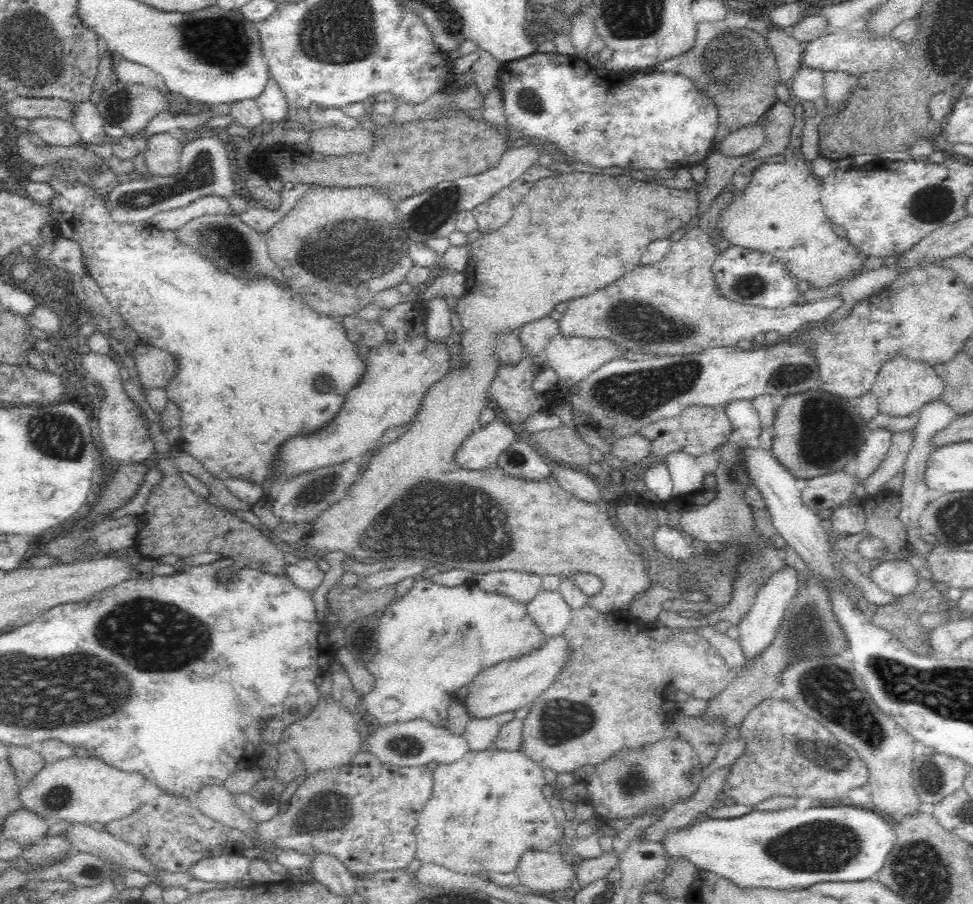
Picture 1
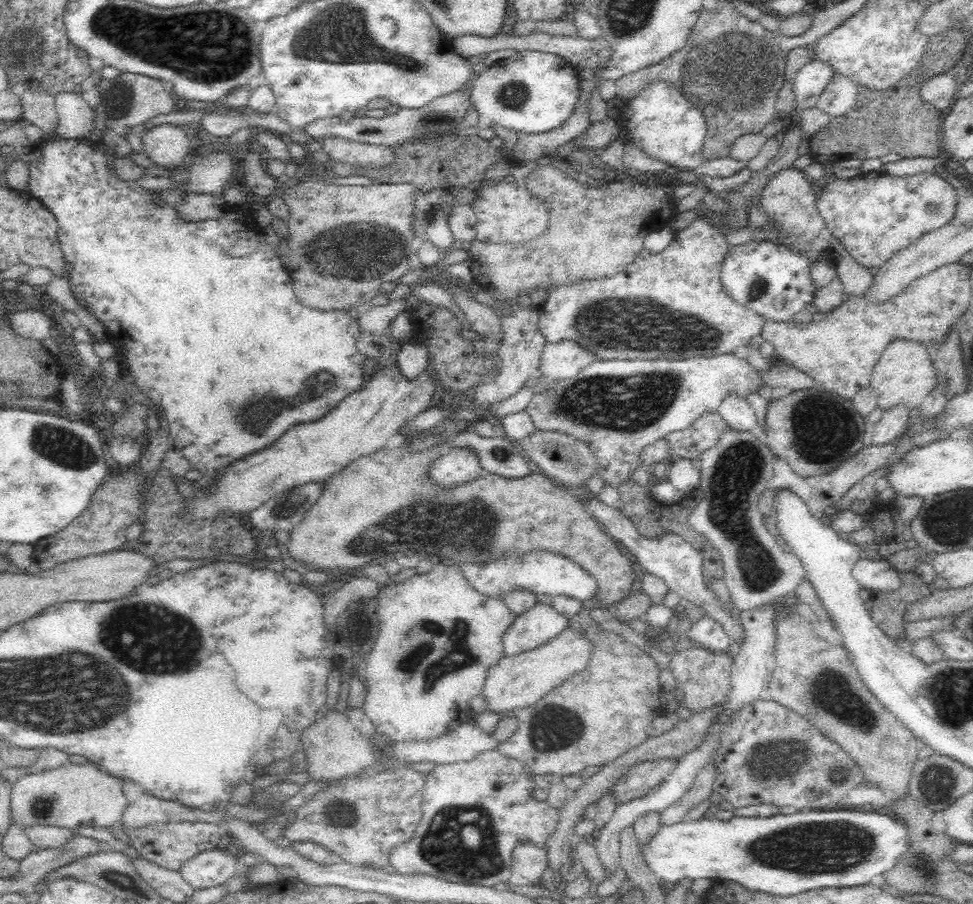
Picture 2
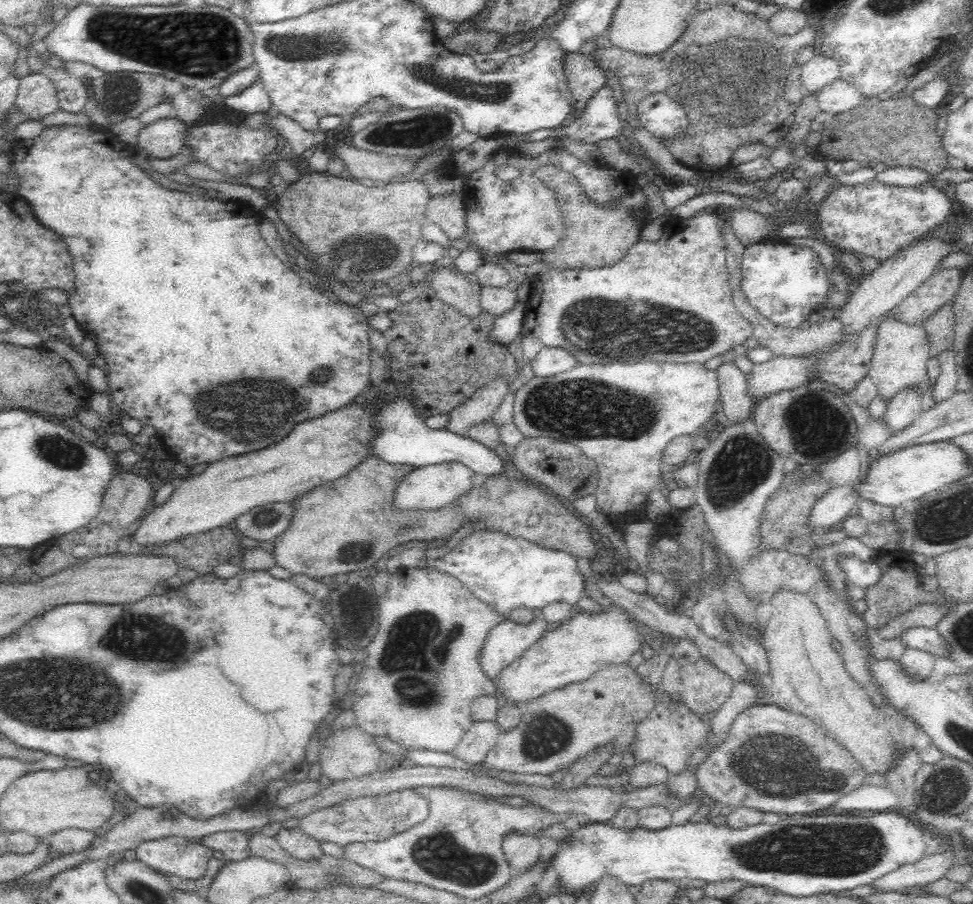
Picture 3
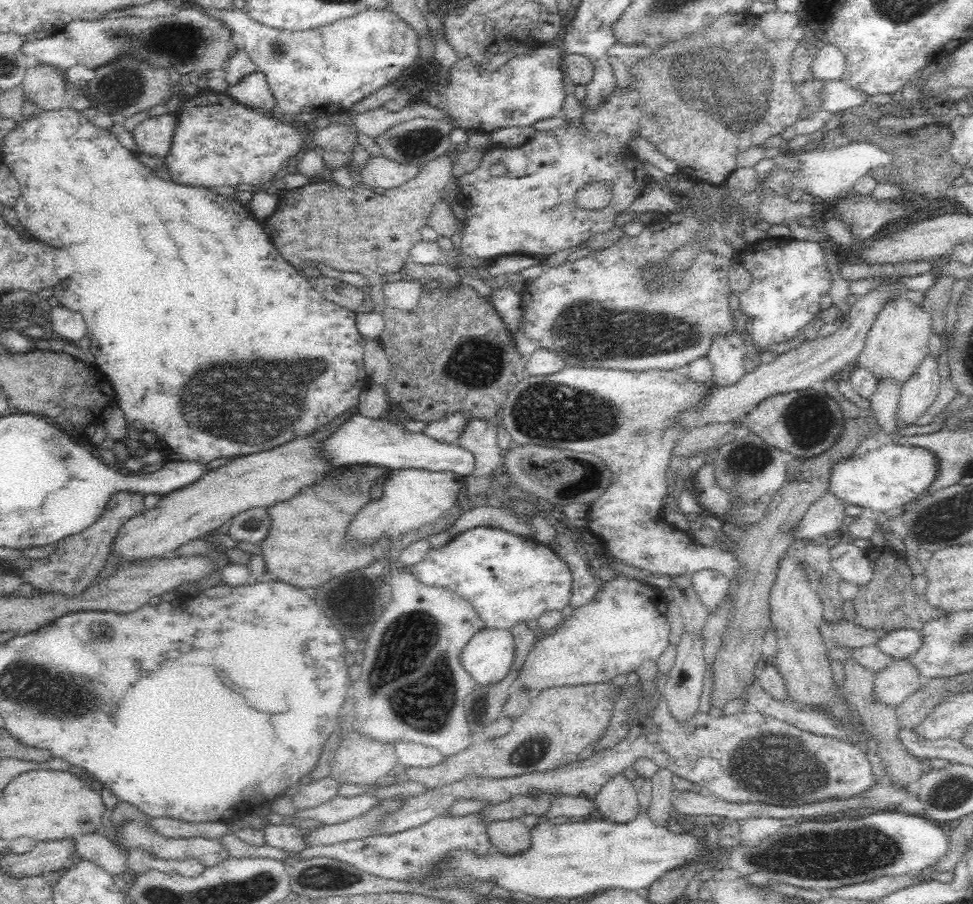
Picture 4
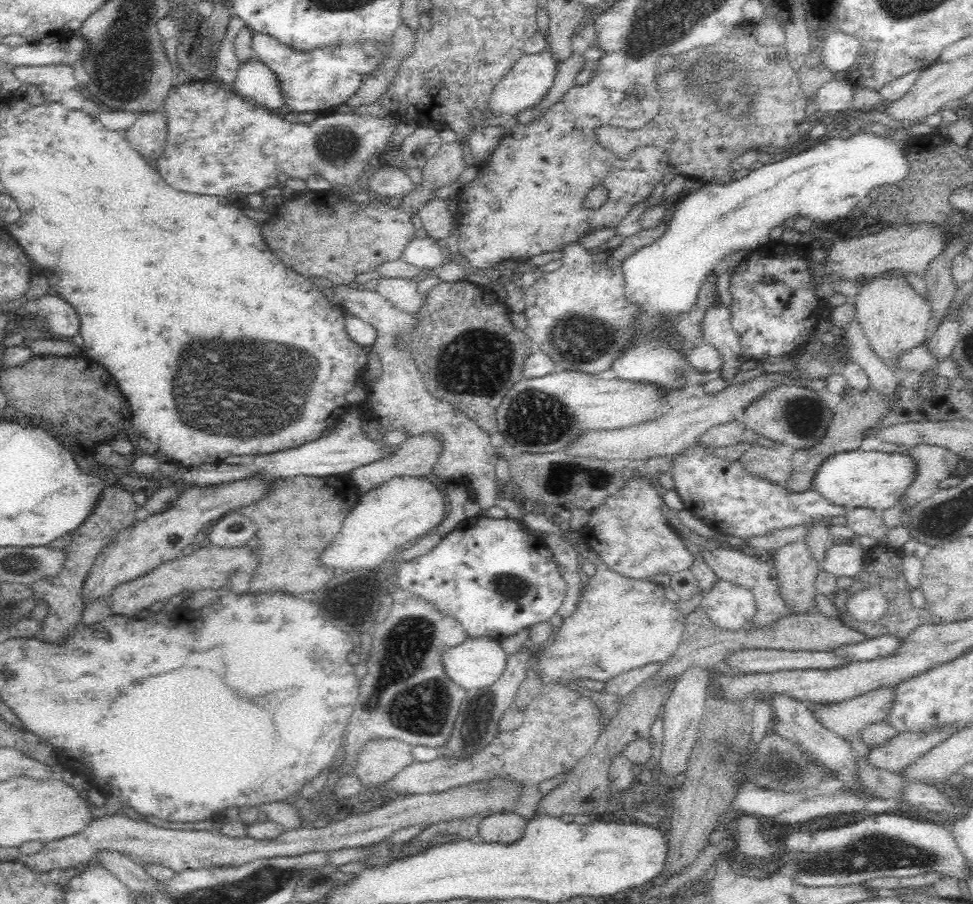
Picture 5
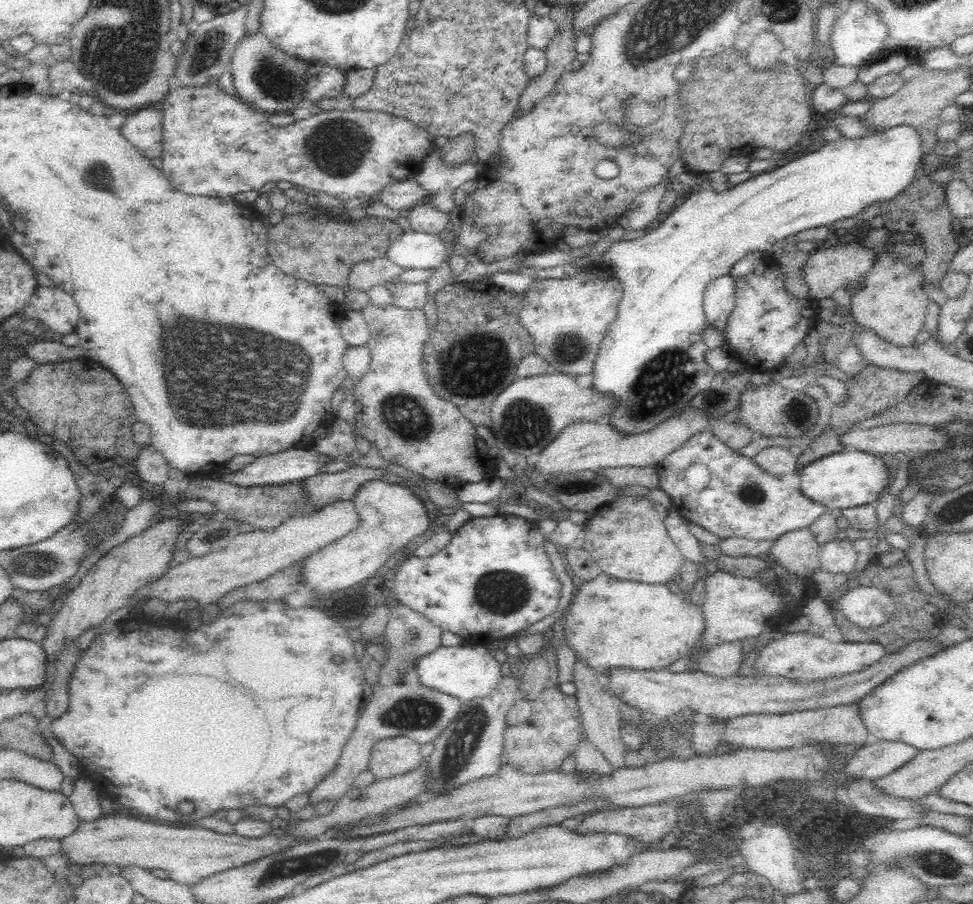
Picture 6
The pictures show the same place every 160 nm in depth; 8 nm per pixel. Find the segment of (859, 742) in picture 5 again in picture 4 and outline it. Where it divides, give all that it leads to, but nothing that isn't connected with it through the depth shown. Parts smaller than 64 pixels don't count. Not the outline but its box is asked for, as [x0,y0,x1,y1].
[872,659,924,711]

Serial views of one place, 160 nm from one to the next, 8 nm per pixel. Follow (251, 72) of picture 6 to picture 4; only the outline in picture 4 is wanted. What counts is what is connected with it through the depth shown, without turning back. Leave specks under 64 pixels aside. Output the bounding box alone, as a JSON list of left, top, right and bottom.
[225,71,276,113]

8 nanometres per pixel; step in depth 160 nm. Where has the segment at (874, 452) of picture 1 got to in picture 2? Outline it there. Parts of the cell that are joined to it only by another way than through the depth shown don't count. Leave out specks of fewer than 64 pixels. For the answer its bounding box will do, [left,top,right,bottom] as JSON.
[872,402,910,445]

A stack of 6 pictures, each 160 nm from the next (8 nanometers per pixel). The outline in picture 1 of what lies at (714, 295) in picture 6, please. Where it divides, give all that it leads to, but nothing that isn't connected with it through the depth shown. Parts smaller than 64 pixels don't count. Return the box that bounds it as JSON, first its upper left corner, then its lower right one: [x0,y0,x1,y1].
[725,401,762,443]

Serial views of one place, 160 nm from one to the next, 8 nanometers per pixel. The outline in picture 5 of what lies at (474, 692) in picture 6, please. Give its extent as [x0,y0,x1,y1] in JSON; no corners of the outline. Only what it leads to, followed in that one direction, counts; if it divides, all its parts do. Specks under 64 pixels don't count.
[440,637,507,691]

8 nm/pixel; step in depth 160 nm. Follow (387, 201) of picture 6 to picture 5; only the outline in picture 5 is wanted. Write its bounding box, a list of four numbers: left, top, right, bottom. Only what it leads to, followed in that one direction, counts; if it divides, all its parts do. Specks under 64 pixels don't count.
[367,164,414,200]

